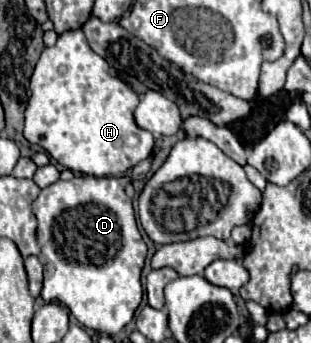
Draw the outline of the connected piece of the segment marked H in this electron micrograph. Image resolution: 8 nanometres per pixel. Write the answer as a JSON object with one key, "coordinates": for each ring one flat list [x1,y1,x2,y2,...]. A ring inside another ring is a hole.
{"coordinates":[[81,30,63,32,55,46,45,48,31,76,31,98,25,110,23,136,29,144,41,146,61,166,87,176,119,176,145,160,155,144,151,132,139,128,133,120,133,110,139,104,137,94,119,78,111,76,109,64,95,54]]}

